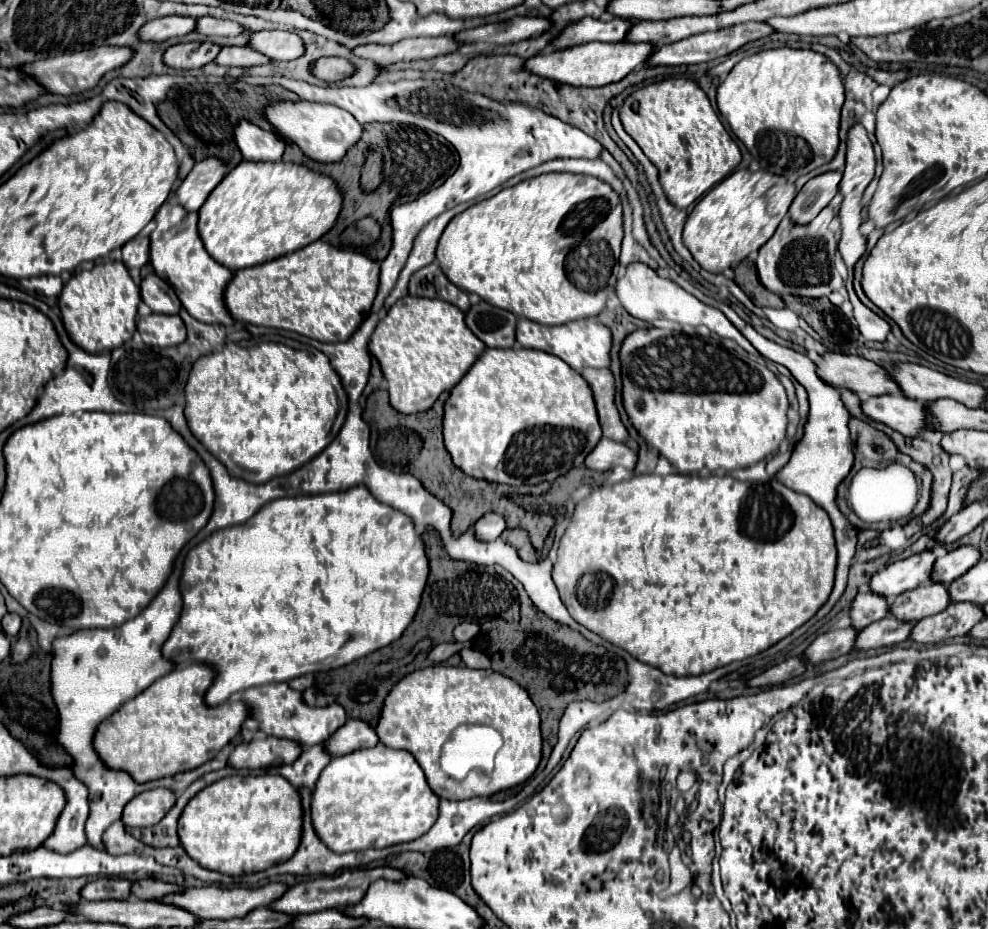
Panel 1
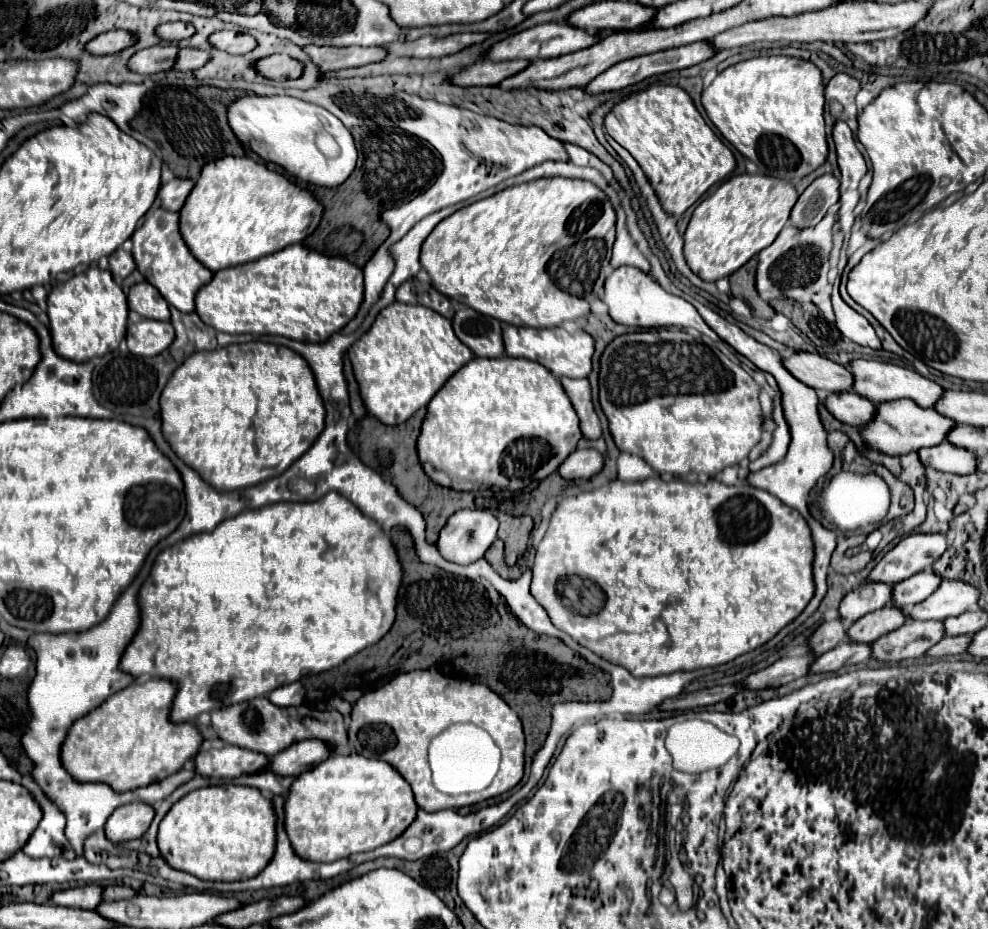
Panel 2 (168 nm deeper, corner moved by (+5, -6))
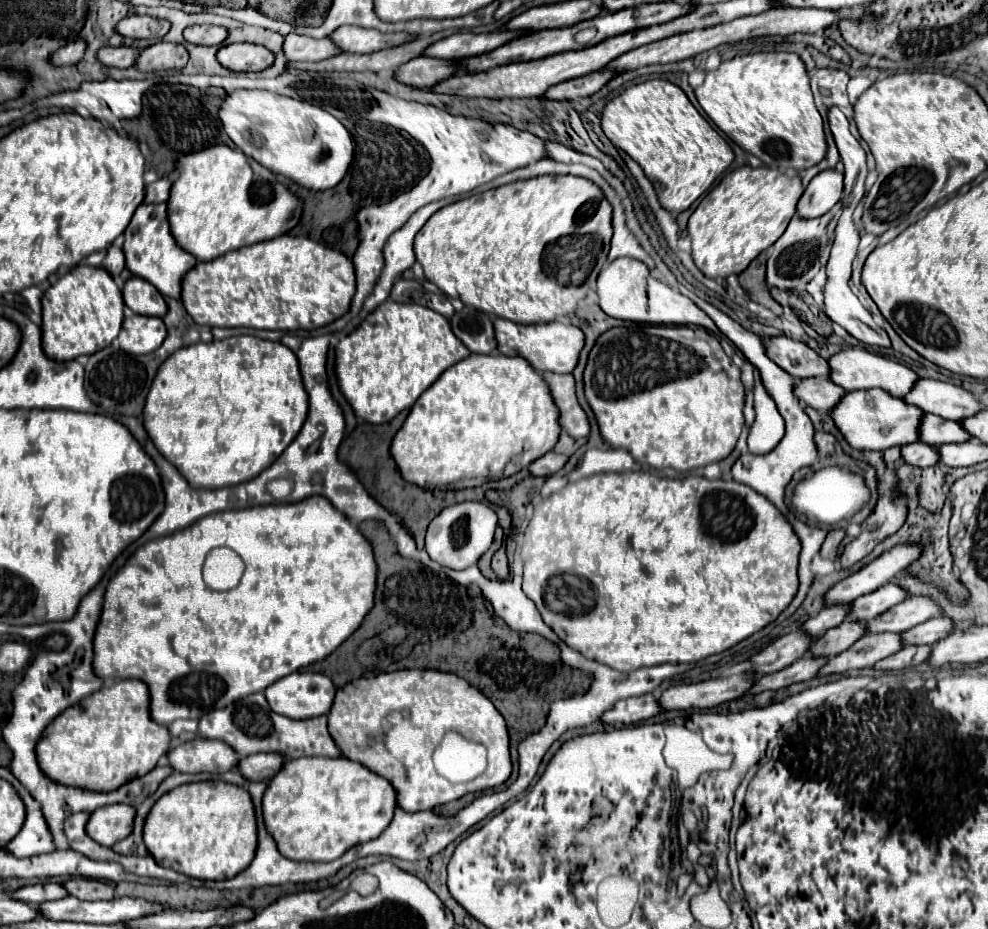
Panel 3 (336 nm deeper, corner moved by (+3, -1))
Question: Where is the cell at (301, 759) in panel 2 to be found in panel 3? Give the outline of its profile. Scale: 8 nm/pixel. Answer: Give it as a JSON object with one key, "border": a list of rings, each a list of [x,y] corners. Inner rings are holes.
{"border":[[[250,755],[248,759],[240,759],[236,769],[248,781],[270,781],[282,765],[284,759],[280,755]]]}

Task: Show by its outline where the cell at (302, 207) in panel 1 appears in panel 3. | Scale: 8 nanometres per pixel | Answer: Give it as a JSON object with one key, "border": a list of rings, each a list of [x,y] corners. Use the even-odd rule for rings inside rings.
{"border":[[[212,145],[208,149],[182,155],[176,159],[176,171],[178,177],[172,181],[170,199],[166,203],[170,233],[184,251],[200,261],[212,261],[244,245],[282,235],[290,229],[290,221],[300,209],[300,201],[284,185],[280,185],[266,167],[228,145]]]}

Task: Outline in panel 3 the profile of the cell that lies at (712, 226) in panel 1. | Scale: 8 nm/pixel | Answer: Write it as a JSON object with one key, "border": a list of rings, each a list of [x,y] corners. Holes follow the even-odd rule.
{"border":[[[766,165],[754,169],[738,167],[722,177],[722,181],[700,201],[688,221],[692,239],[692,257],[696,267],[712,277],[728,277],[742,273],[760,251],[774,245],[796,213],[796,203],[804,187],[800,177],[786,177],[778,169]]]}

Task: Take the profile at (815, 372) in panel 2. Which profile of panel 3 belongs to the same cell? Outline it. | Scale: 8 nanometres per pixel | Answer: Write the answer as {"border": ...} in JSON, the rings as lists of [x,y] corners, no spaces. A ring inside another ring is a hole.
{"border":[[[780,335],[780,337],[770,337],[770,341],[764,345],[766,345],[766,355],[796,379],[816,377],[816,375],[828,377],[830,373],[828,361],[822,359],[816,351],[812,351],[806,343]]]}

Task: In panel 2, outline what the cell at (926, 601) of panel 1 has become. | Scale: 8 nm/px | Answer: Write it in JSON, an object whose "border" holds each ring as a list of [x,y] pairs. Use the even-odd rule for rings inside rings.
{"border":[[[886,606],[880,608],[878,612],[870,612],[862,616],[858,622],[854,622],[848,628],[848,636],[856,642],[874,642],[878,636],[884,636],[886,632],[898,630],[902,624],[906,624],[908,616],[896,608],[896,606]]]}

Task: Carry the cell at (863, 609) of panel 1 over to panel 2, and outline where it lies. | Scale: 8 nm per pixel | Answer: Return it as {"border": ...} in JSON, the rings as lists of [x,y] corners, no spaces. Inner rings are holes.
{"border":[[[836,616],[834,620],[822,622],[820,628],[810,638],[810,650],[814,654],[824,654],[824,652],[832,650],[834,646],[842,644],[846,640],[846,626],[848,624],[844,624],[844,620],[840,616]]]}

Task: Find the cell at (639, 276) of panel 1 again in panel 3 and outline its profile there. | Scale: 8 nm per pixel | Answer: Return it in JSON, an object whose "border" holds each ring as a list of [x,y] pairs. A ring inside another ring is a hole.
{"border":[[[618,257],[614,259],[604,271],[598,275],[596,293],[600,297],[600,309],[616,319],[622,321],[638,321],[638,323],[656,323],[656,325],[698,325],[712,333],[718,333],[716,325],[704,311],[700,311],[688,297],[680,291],[670,289],[668,285],[656,281],[648,267],[642,261],[632,257]]]}

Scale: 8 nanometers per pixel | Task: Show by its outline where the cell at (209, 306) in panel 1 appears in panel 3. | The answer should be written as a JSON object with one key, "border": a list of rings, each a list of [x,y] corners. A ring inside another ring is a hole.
{"border":[[[142,203],[130,225],[124,231],[124,245],[122,245],[124,257],[126,257],[126,269],[132,275],[138,275],[142,279],[148,279],[162,295],[166,297],[180,297],[180,281],[182,275],[194,267],[196,259],[192,255],[188,255],[184,249],[180,249],[174,241],[174,237],[170,235],[170,227],[168,227],[168,217],[166,217],[166,205],[158,203],[158,205],[148,205]]]}

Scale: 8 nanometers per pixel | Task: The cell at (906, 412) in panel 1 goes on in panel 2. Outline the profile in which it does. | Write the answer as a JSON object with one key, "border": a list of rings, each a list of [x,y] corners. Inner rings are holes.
{"border":[[[840,392],[840,394],[828,396],[826,408],[840,422],[858,426],[858,428],[862,428],[862,424],[866,424],[866,420],[874,416],[874,402],[866,400],[864,396],[858,396],[856,392]]]}

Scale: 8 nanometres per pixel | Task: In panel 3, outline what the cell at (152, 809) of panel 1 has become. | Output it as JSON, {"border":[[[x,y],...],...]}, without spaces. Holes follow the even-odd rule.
{"border":[[[116,803],[112,807],[100,807],[100,811],[92,813],[88,819],[88,837],[104,847],[112,847],[114,843],[126,839],[132,833],[134,823],[134,807]]]}

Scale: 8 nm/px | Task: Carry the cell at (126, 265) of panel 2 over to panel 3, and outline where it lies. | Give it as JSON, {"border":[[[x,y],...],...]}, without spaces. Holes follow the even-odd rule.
{"border":[[[108,247],[106,257],[104,257],[104,269],[112,275],[118,277],[124,271],[124,253],[120,247]]]}

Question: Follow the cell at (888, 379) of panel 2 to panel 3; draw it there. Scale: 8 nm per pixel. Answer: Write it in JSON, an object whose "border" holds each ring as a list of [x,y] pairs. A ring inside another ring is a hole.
{"border":[[[842,349],[840,353],[836,353],[828,359],[828,365],[832,365],[830,381],[834,381],[838,387],[842,387],[846,391],[878,387],[882,391],[888,391],[890,395],[904,397],[918,379],[918,375],[912,369],[908,369],[900,363],[894,363],[892,359],[884,359],[876,353],[870,353],[866,349]]]}

